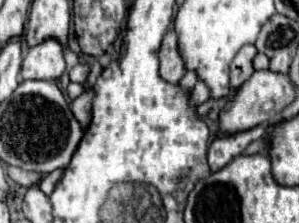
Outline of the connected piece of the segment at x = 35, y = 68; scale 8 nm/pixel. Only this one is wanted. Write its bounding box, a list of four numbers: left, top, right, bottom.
[22,40,66,80]

